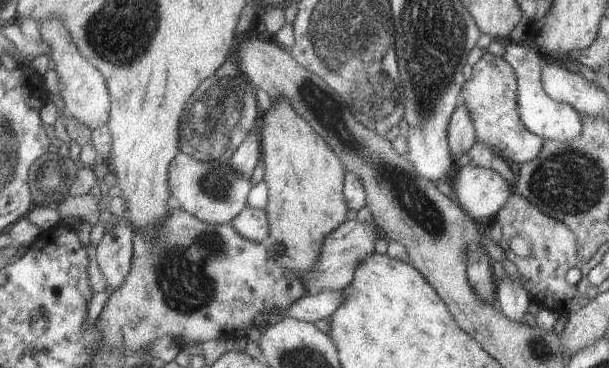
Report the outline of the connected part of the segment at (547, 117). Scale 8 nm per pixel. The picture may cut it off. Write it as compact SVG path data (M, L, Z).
M505 43L505 51L500 56L509 63L516 76L516 111L521 124L535 136L543 140L571 140L581 132L580 114L567 103L558 103L545 94L540 83L540 60L545 57L529 43Z

